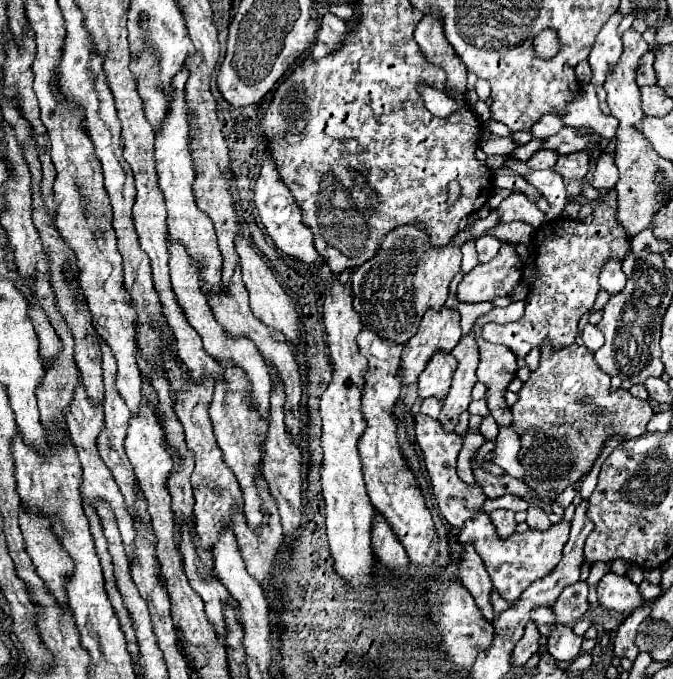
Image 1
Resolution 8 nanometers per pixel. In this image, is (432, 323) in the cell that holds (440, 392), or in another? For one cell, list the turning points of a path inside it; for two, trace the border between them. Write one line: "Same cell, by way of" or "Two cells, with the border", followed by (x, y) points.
Two cells, with the border (417, 383), (419, 376), (421, 375), (421, 372), (423, 372), (423, 370), (427, 367), (428, 361), (431, 360), (431, 358), (436, 353), (451, 353)

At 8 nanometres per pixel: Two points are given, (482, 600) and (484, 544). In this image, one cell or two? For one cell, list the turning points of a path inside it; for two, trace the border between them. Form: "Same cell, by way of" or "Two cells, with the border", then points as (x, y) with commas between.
Two cells, with the border (463, 544), (472, 544), (476, 552), (483, 559), (485, 568), (487, 569), (489, 576), (491, 577), (491, 582), (493, 583), (494, 589)

